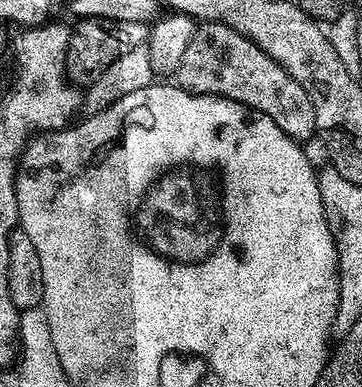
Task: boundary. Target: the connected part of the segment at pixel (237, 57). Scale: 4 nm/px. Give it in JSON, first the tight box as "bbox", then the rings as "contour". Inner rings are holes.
{"bbox":[175,22,315,141],"contour":[[[202,22],[194,30],[191,45],[183,49],[175,83],[194,95],[222,95],[252,111],[261,111],[292,139],[306,141],[315,135],[313,106],[305,90],[260,45],[227,24]]]}

